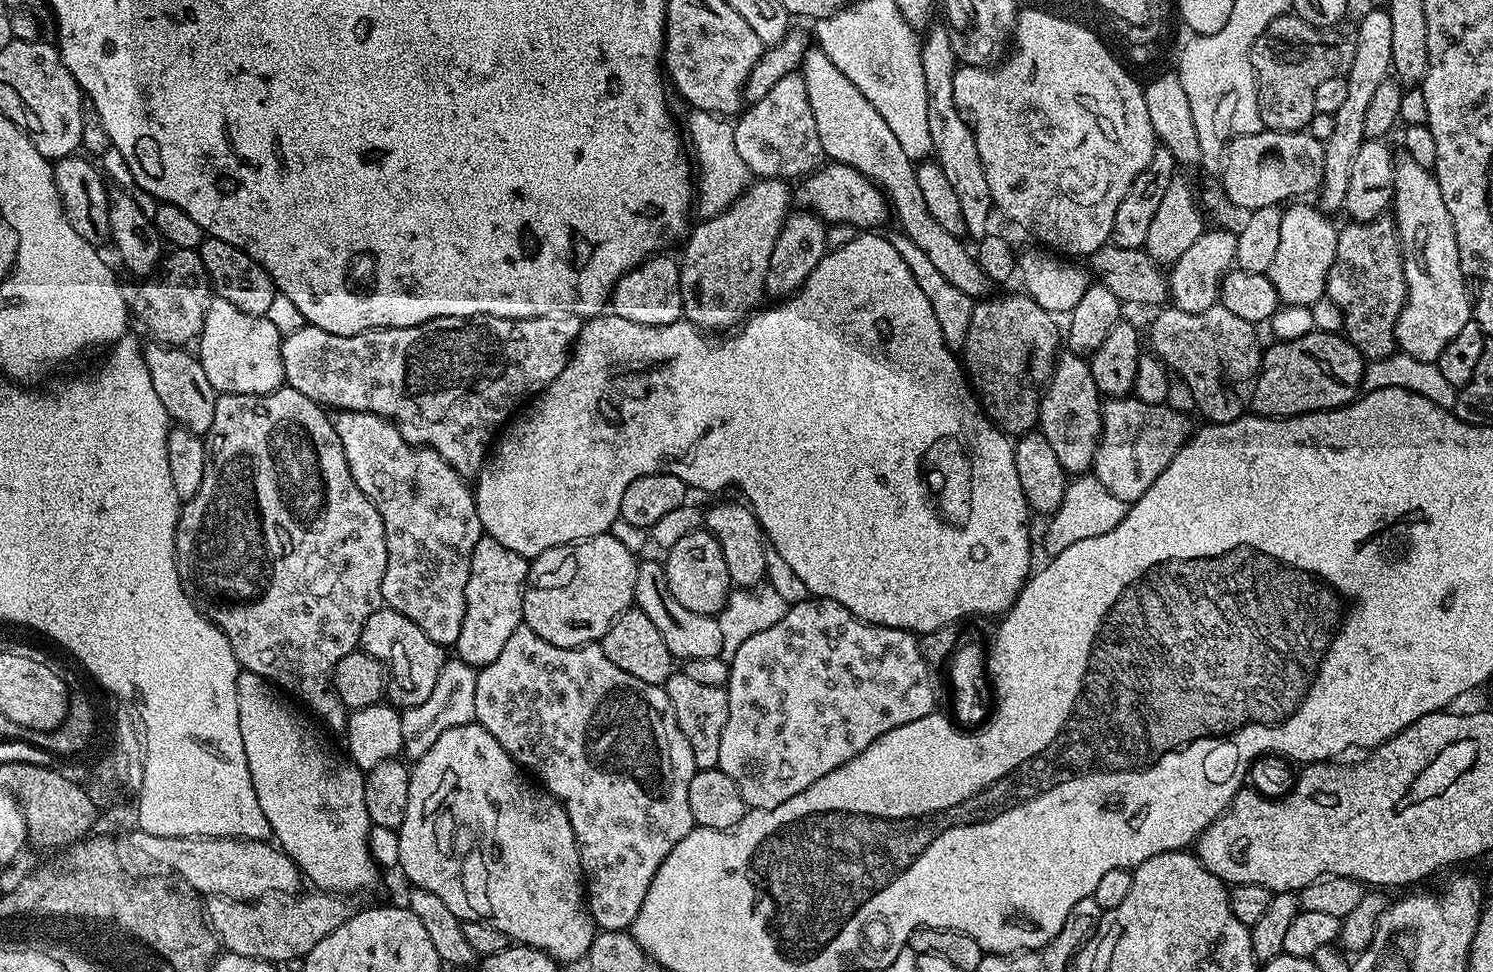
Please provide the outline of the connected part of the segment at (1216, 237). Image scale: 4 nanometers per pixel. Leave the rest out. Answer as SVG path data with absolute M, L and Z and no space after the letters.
M1216 228L1213 230L1205 230L1198 238L1198 242L1194 242L1182 254L1182 258L1178 258L1170 266L1168 277L1168 295L1171 303L1178 310L1182 310L1186 314L1202 314L1202 310L1210 310L1216 305L1220 299L1220 284L1224 280L1226 273L1233 271L1236 262L1236 232L1230 230L1227 232L1224 228Z

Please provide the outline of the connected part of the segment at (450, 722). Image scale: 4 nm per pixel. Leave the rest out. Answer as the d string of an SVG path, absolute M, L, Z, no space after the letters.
M459 658L445 659L442 666L442 674L438 674L438 682L434 686L434 691L426 702L418 706L410 706L400 712L402 718L402 742L404 743L403 755L409 761L415 762L446 734L454 726L471 724L476 719L474 710L474 690L476 689L477 669L470 667Z

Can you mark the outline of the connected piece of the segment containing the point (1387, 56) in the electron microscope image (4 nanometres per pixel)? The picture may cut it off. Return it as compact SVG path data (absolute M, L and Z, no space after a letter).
M1383 7L1372 8L1360 20L1360 25L1354 28L1356 49L1354 62L1346 77L1346 99L1342 106L1332 116L1334 130L1330 138L1323 141L1324 169L1322 182L1318 193L1318 207L1325 214L1340 212L1346 202L1346 190L1350 190L1350 166L1354 166L1354 158L1358 158L1358 150L1364 145L1366 130L1366 109L1370 107L1372 95L1378 86L1389 79L1392 67L1392 51L1390 50L1390 14Z

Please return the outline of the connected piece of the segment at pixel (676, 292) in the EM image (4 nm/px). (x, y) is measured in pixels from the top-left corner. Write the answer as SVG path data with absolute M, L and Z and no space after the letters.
M657 254L643 260L637 268L625 272L624 276L612 287L610 301L611 315L630 318L642 326L666 326L681 319L684 314L682 290L680 289L680 266L668 254Z

